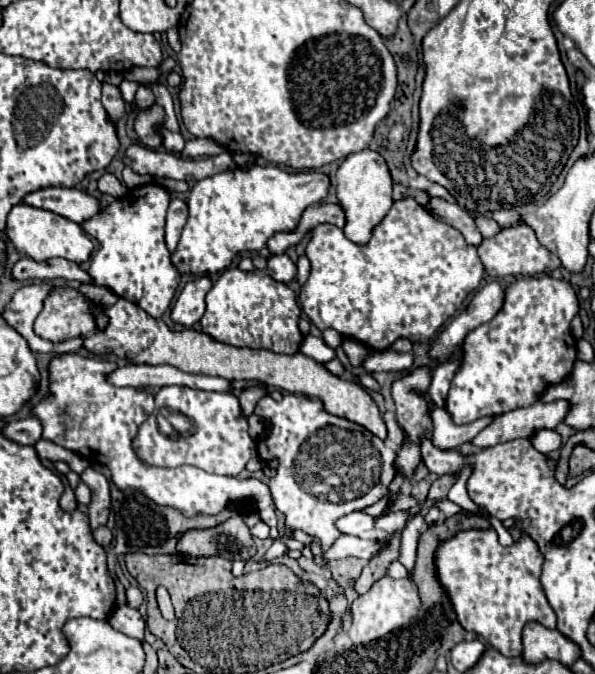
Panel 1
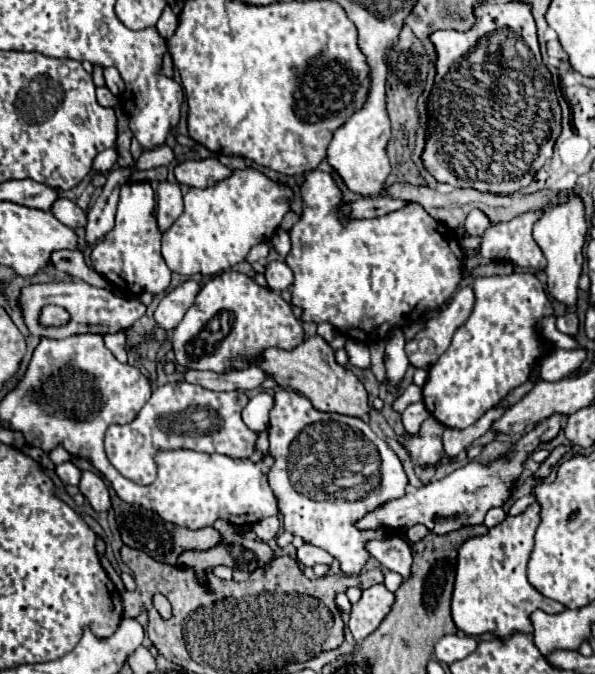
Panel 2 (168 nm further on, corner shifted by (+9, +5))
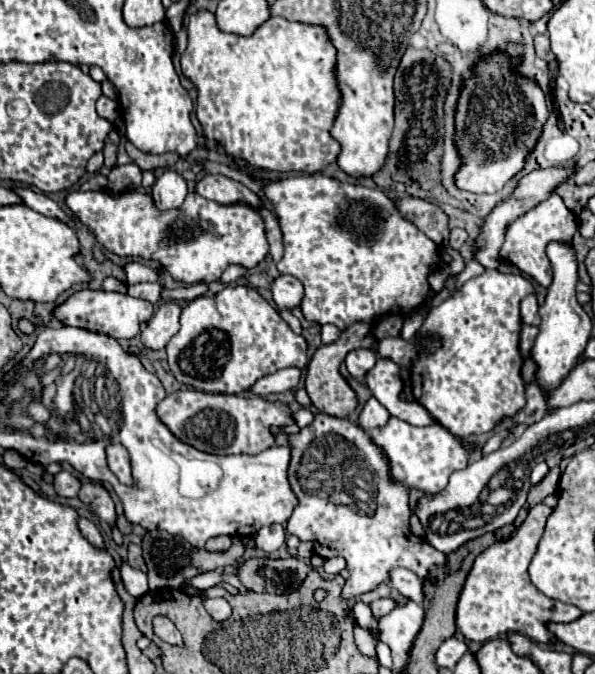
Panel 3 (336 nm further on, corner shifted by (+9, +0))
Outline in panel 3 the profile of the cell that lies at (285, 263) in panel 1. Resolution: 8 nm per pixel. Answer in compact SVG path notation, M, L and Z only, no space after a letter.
M280 275L278 279L272 281L270 285L272 293L274 293L274 301L278 305L278 309L296 309L300 307L300 301L304 297L304 287L300 285L300 281L292 275Z

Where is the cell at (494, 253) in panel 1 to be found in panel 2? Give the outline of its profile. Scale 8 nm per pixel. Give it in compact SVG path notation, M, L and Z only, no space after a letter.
M540 210L520 214L502 224L494 224L484 232L478 254L490 262L512 262L518 268L546 268L546 258L532 238L532 224L538 218Z

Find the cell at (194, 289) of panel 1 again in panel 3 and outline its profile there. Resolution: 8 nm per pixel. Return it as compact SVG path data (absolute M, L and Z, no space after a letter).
M162 303L160 305L160 309L152 315L152 319L148 321L146 329L140 335L140 339L142 339L142 343L144 343L146 349L158 351L158 349L166 347L166 343L180 329L180 323L178 323L180 311L182 309L176 303Z

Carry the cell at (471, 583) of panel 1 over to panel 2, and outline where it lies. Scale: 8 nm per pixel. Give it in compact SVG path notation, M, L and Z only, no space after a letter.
M534 502L522 514L506 516L506 520L496 524L494 528L490 528L488 534L468 538L458 548L456 582L454 582L454 594L452 594L452 618L454 618L454 624L468 636L480 636L480 634L490 632L496 638L506 640L508 636L512 636L516 632L530 634L532 632L530 614L534 610L544 610L548 614L556 614L556 612L564 610L562 604L558 604L556 600L550 600L550 598L542 596L538 590L534 590L534 586L526 578L526 564L528 564L532 548L534 548L534 532L536 532L538 522L540 522L540 506Z

